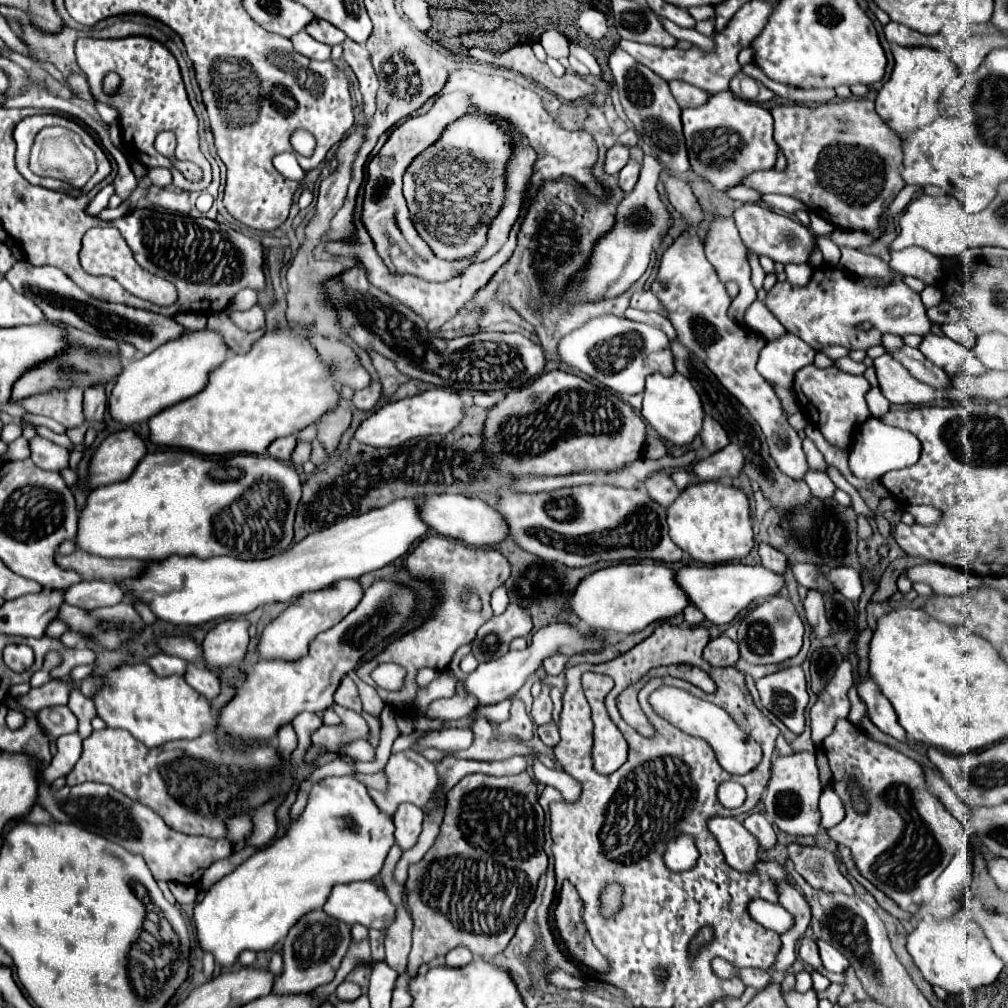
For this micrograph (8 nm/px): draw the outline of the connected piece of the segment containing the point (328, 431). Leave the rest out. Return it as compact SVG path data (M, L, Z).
M345 399L339 401L337 409L331 411L329 415L325 415L323 421L317 423L319 427L319 443L325 447L327 453L333 453L339 445L341 435L347 431L351 423L351 407Z

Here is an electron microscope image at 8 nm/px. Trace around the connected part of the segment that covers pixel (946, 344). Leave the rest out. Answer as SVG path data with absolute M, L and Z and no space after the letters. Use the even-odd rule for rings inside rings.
M925 335L919 351L937 367L941 367L947 375L983 375L987 367L973 355L973 351L965 349L963 345L951 341L945 335Z

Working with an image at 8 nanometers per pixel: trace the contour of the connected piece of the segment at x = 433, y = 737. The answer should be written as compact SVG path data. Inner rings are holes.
M445 729L445 731L437 731L423 737L419 743L425 747L437 747L443 751L461 751L473 743L473 731L471 729Z

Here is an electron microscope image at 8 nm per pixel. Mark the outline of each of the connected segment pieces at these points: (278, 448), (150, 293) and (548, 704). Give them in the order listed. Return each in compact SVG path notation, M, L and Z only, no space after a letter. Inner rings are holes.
M293 435L281 437L281 439L275 439L275 441L269 445L267 453L269 453L271 457L275 457L275 459L281 459L281 461L287 461L287 463L289 463L295 445L297 445L297 439L295 439Z
M115 227L89 229L85 233L85 237L83 237L83 249L81 249L79 257L81 257L81 267L89 275L107 275L107 277L113 277L129 293L133 293L139 299L147 299L147 301L151 301L155 305L173 305L175 303L175 297L177 297L175 287L167 279L161 279L161 277L151 275L145 269L141 269L137 265L137 261L133 259L133 251L129 249L129 245L125 243L125 239L121 237L121 233Z
M543 685L543 691L541 695L535 699L533 703L533 709L531 709L531 717L537 725L543 725L543 723L551 723L551 711L553 711L553 701L549 697L549 687Z

